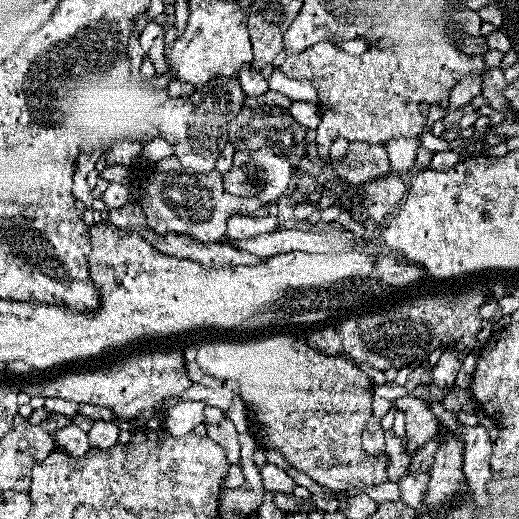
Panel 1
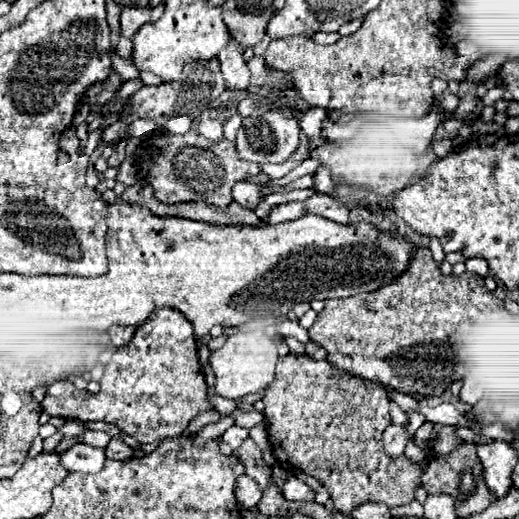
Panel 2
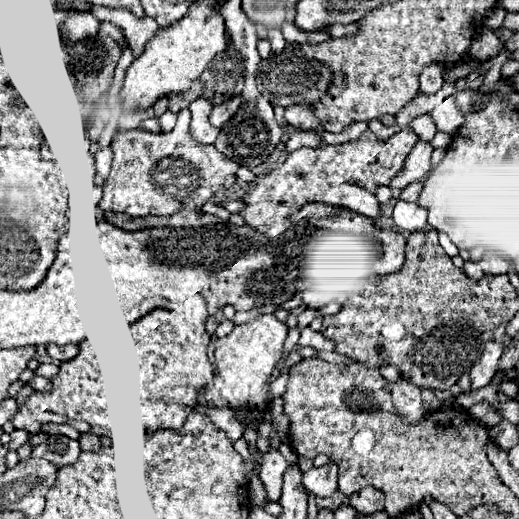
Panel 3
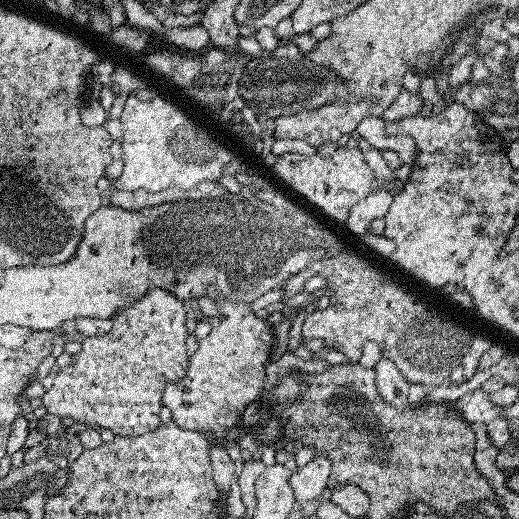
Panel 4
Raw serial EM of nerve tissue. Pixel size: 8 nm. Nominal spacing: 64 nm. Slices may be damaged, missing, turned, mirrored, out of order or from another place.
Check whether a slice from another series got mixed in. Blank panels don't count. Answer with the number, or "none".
none

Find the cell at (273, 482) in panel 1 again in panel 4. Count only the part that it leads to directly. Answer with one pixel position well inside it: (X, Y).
(310, 483)

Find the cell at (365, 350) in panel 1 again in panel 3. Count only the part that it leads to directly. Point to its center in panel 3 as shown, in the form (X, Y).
(434, 320)

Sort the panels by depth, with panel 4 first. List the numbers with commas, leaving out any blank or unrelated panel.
4, 3, 2, 1

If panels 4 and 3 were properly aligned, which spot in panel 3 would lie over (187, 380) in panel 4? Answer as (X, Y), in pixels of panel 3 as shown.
(210, 374)

